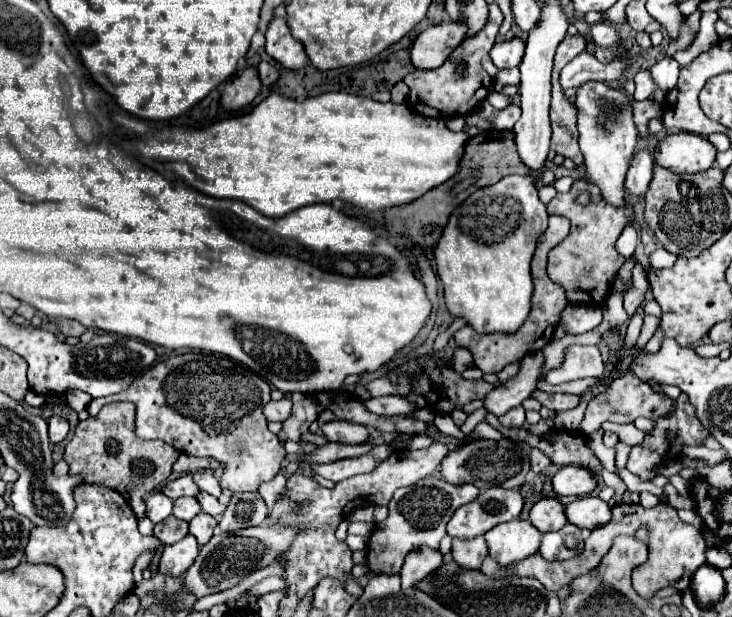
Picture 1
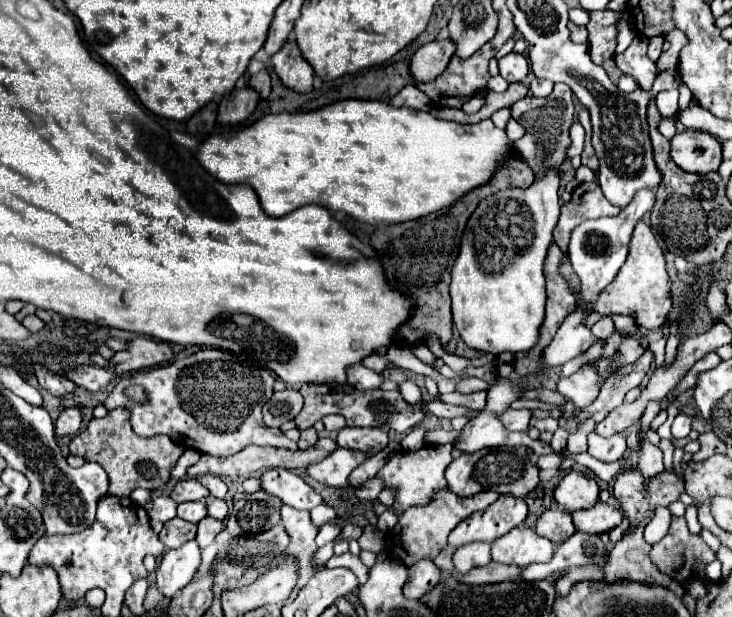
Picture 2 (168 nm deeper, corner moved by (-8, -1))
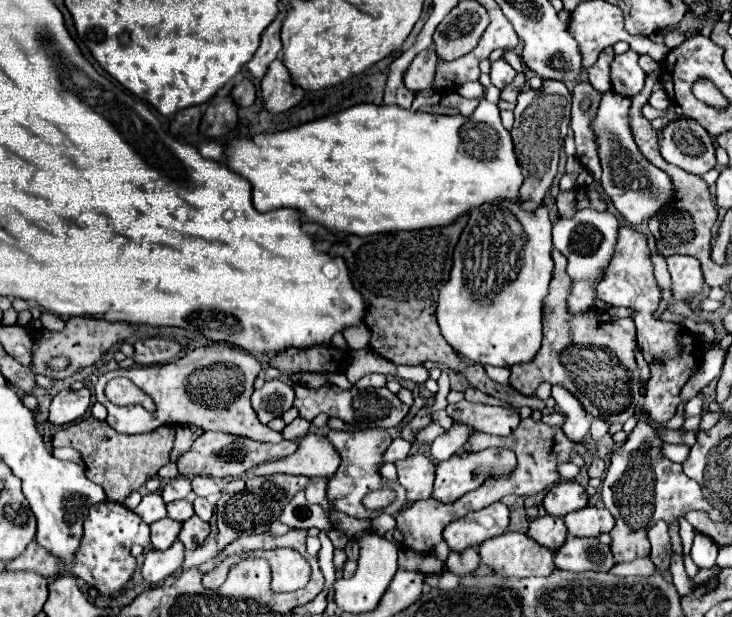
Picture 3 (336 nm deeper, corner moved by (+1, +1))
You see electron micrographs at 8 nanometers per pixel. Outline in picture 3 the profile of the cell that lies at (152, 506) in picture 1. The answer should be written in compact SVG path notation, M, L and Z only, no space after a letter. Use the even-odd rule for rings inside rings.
M146 494L134 512L136 512L146 524L152 524L152 522L162 520L162 518L166 516L166 504L162 502L160 494Z

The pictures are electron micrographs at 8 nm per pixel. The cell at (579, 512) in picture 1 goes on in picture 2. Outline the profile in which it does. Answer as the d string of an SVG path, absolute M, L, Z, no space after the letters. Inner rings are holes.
M597 502L595 506L591 506L587 510L573 512L573 522L575 522L577 530L587 532L587 534L609 532L621 524L621 518L623 518L621 510L617 510L605 502Z

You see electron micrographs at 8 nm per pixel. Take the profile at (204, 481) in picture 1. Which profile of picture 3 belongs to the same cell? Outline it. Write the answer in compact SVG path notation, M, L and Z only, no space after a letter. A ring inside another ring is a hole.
M196 476L196 478L192 480L192 492L194 492L196 496L210 496L210 494L218 492L218 486L216 486L214 480L208 478L208 476Z

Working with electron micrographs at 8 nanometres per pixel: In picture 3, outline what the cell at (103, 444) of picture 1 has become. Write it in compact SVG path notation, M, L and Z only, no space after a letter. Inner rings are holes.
M94 418L70 424L52 436L52 446L72 446L82 454L86 466L86 478L100 484L106 490L110 502L124 502L124 498L138 490L148 478L156 476L158 470L168 464L170 450L174 444L174 426L156 428L152 434L118 434L108 422Z

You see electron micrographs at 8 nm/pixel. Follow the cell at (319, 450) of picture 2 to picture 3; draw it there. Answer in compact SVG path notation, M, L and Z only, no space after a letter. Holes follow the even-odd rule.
M204 432L194 442L194 446L178 458L176 464L178 464L180 474L188 476L188 478L192 478L192 476L220 476L220 478L240 476L262 462L288 456L296 448L298 448L298 442L290 442L290 440L284 440L280 444L262 444L262 442L254 442L250 438L244 438L244 436L230 436L226 432Z

